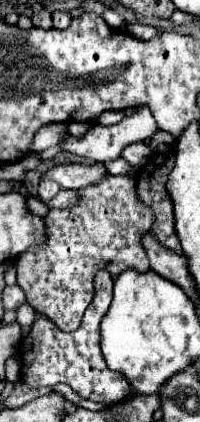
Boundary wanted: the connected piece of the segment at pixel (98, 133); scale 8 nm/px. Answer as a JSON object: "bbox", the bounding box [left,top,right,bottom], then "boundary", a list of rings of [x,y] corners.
{"bbox":[62,107,158,161],"boundary":[[[140,107],[138,111],[134,111],[130,117],[124,117],[120,123],[116,125],[110,125],[110,127],[104,127],[104,125],[92,125],[86,135],[82,135],[82,139],[76,139],[72,135],[64,135],[62,139],[62,151],[66,153],[72,153],[72,155],[78,155],[78,157],[86,157],[86,159],[92,159],[92,161],[106,161],[106,159],[116,159],[120,157],[122,149],[130,143],[138,143],[138,141],[148,141],[156,135],[158,131],[158,125],[150,113],[148,107]]]}

